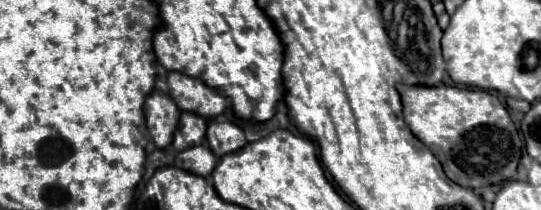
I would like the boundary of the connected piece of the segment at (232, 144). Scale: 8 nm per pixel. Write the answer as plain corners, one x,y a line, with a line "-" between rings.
212,122
206,132
206,144
216,158
222,158
230,152
244,148
248,142
244,132
232,122

